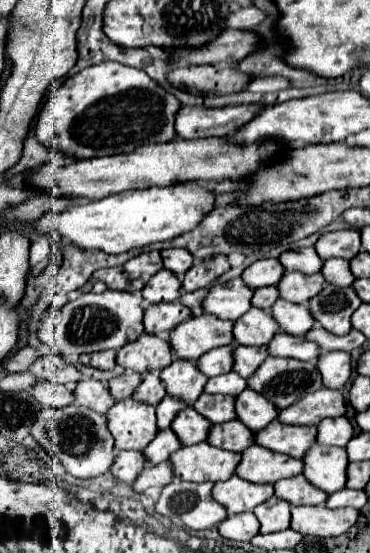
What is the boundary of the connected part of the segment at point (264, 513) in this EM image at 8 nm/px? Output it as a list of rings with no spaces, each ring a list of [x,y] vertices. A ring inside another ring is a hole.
[[[273,496],[267,502],[259,504],[253,512],[261,522],[261,532],[269,534],[269,532],[281,532],[289,528],[289,520],[291,520],[289,510],[291,510],[291,504],[287,504],[287,500]]]

